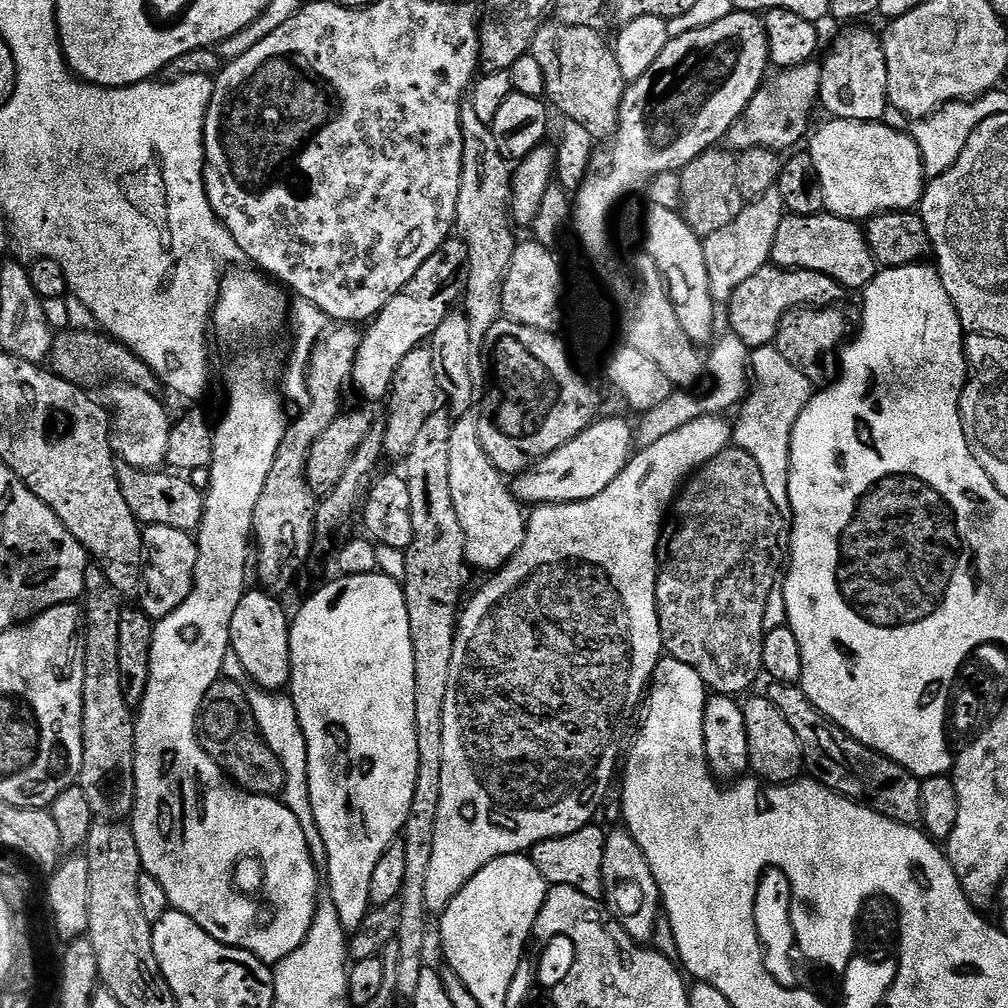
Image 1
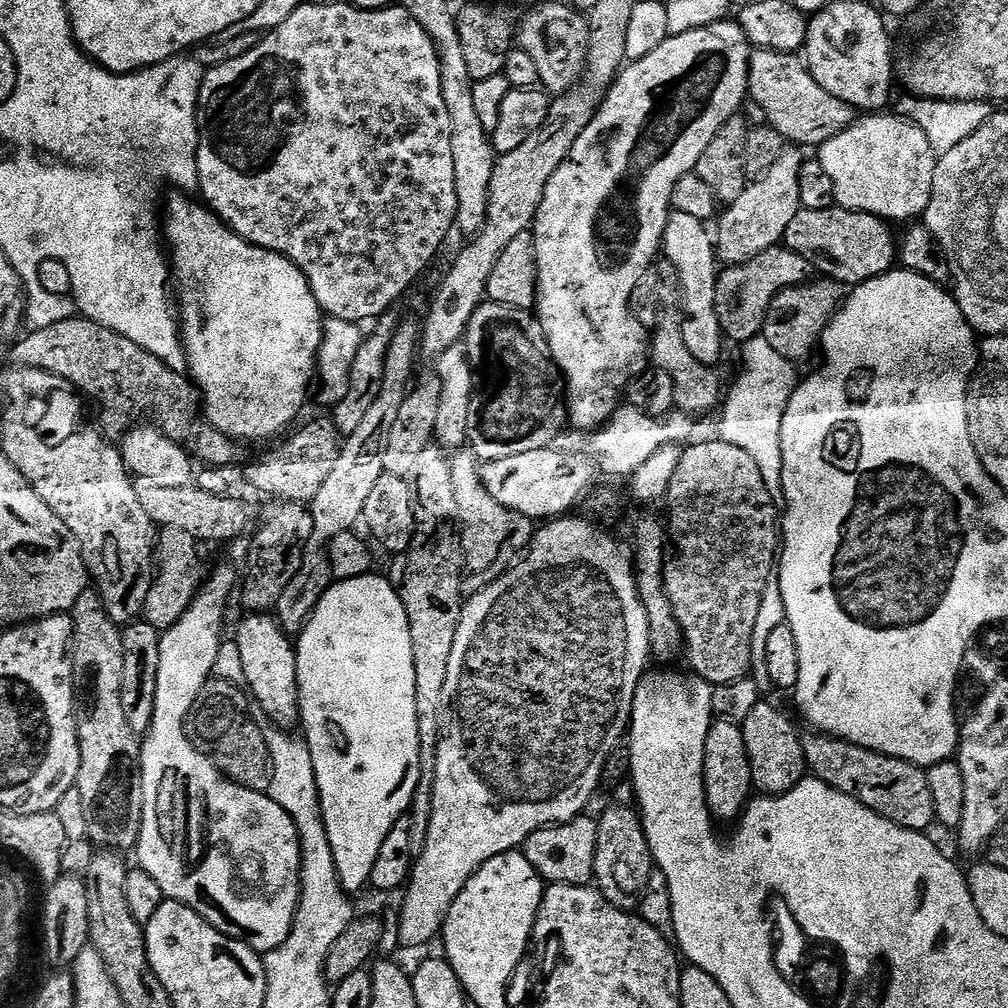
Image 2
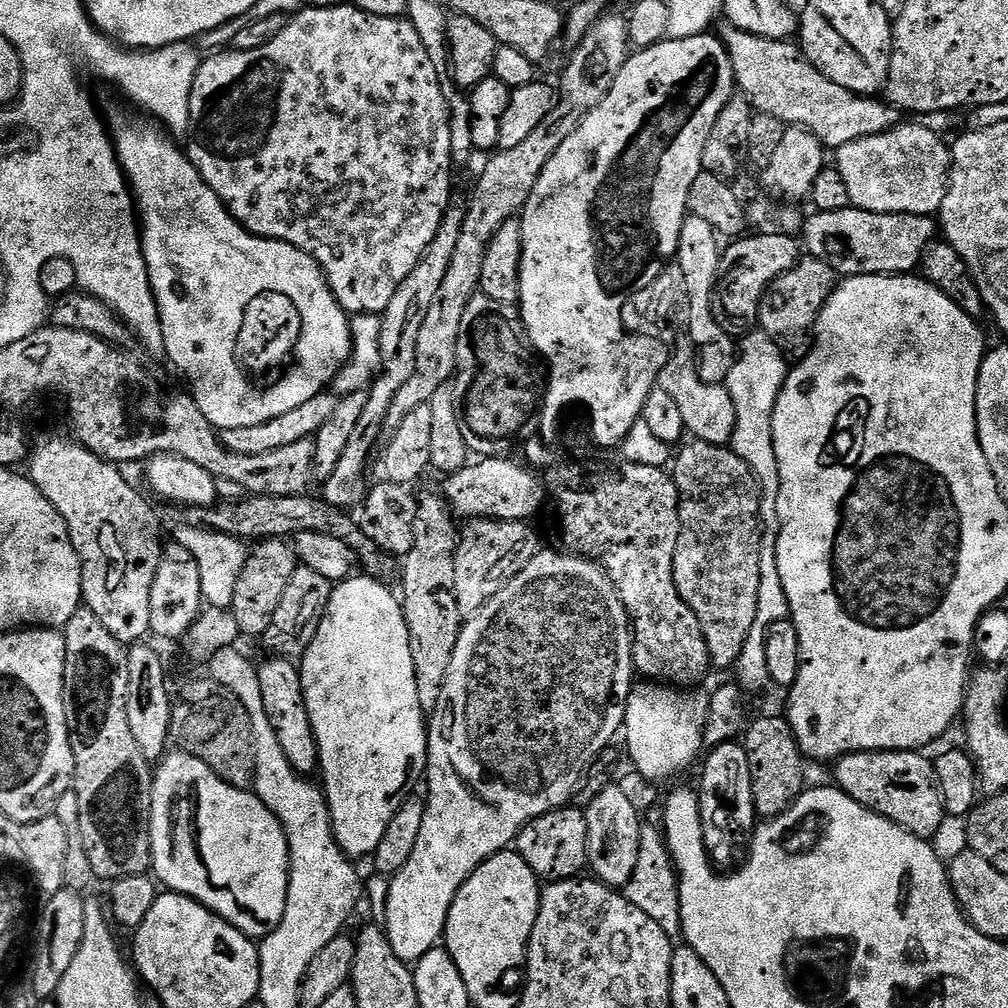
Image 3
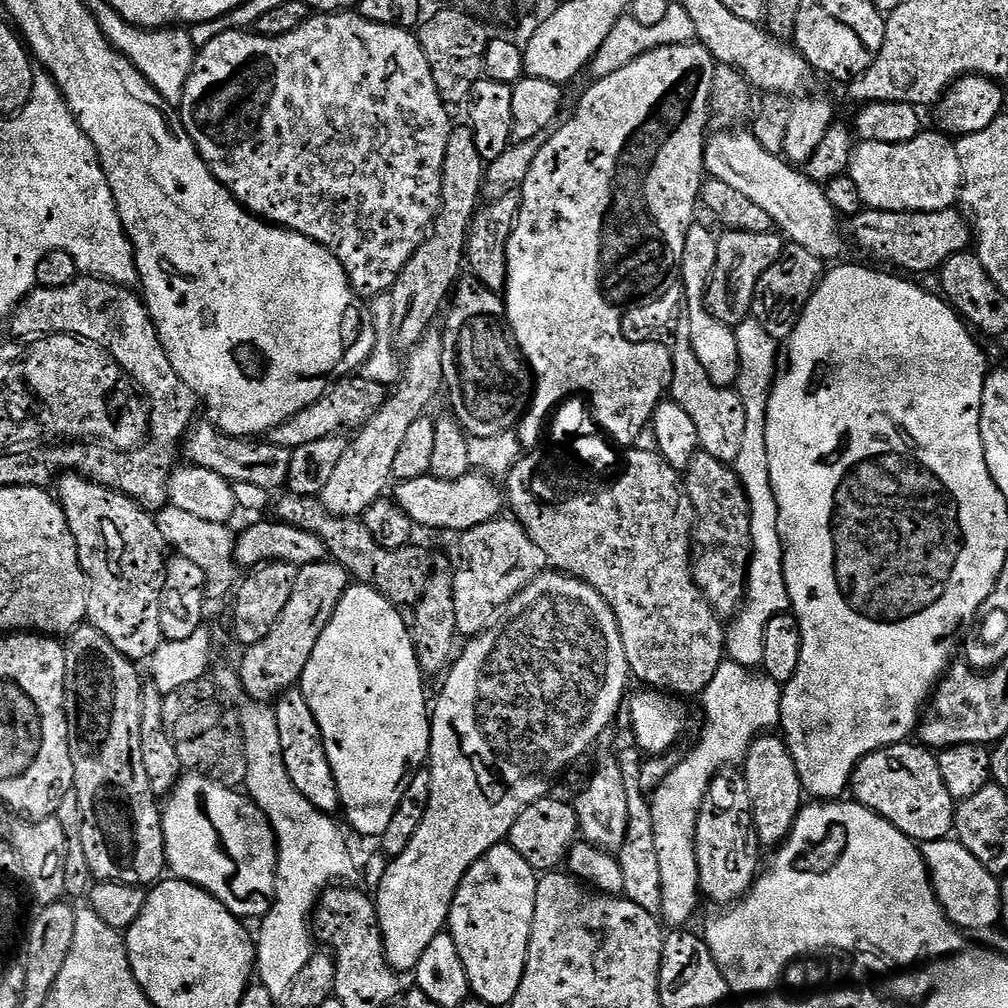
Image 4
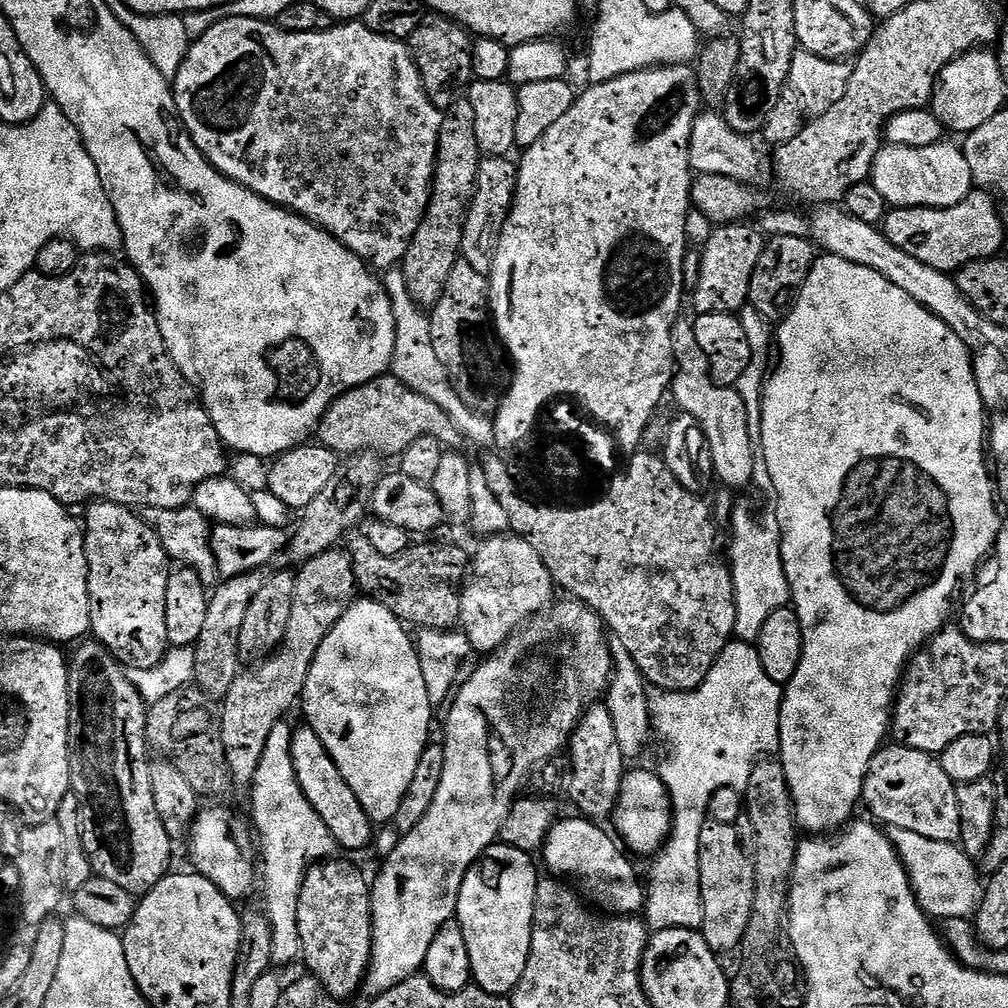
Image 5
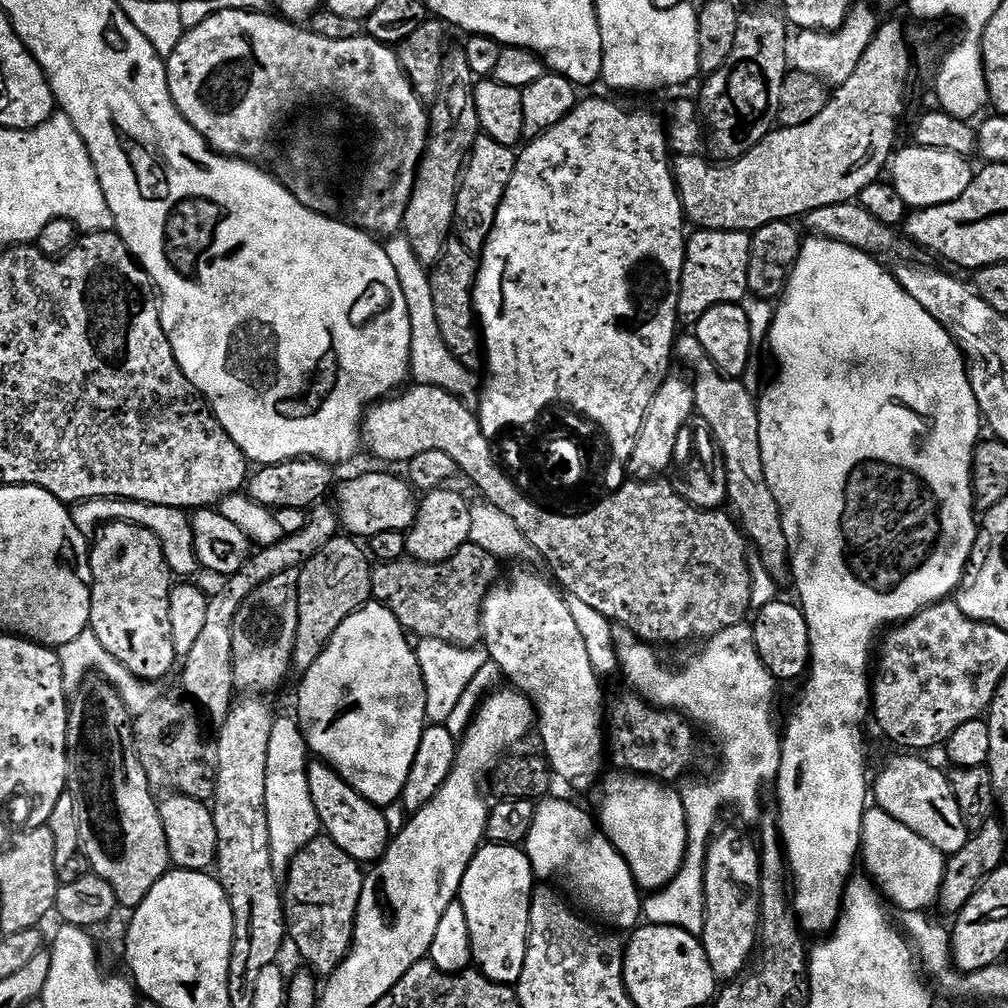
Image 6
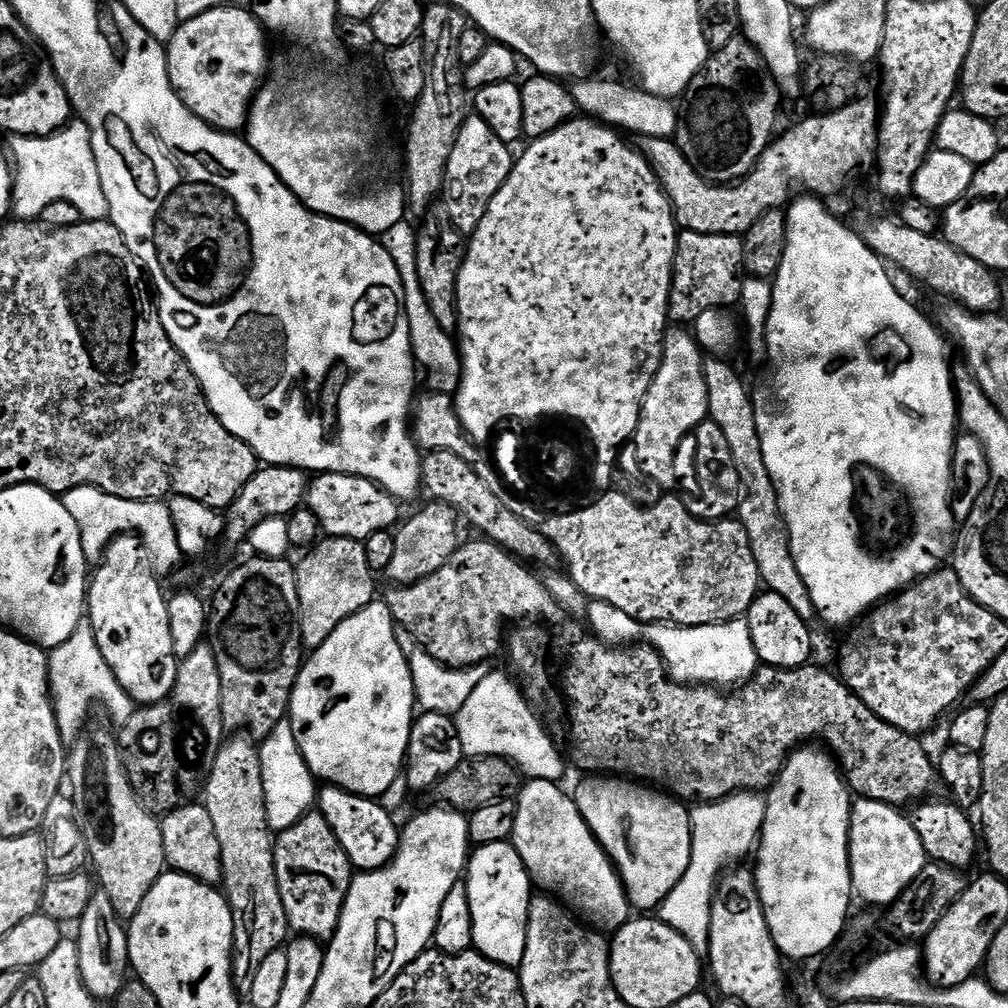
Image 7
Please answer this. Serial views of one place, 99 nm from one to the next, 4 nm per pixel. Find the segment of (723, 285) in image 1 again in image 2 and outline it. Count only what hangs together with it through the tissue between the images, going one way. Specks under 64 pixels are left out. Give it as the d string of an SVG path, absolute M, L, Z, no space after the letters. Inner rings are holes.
M785 150L782 158L778 158L774 166L770 166L766 175L753 179L748 187L742 190L742 195L719 213L720 229L715 229L714 243L721 265L745 264L750 262L750 258L777 247L783 241L786 226L790 226L794 214L801 210L798 182L805 157L796 152L799 151Z

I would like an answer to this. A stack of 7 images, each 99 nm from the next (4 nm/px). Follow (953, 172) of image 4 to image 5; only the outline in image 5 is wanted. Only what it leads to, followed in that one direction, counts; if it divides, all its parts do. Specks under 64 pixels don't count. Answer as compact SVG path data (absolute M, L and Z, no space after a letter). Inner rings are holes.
M949 142L934 146L906 148L896 145L881 147L872 164L871 181L891 207L953 208L973 191L970 162L966 162L963 147Z

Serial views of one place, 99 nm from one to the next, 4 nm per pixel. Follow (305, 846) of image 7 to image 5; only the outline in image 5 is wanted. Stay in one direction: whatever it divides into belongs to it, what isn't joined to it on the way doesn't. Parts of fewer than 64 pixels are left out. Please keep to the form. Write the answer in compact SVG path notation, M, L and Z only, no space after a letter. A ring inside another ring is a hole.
M329 858L319 864L312 865L304 876L302 890L298 898L298 938L300 939L300 955L302 964L305 964L307 971L315 976L316 981L320 983L321 989L328 992L336 1000L348 1000L352 996L352 991L358 988L363 981L364 973L368 971L368 963L372 961L372 889L370 887L369 877L364 877L358 869L352 864L347 864L341 858Z

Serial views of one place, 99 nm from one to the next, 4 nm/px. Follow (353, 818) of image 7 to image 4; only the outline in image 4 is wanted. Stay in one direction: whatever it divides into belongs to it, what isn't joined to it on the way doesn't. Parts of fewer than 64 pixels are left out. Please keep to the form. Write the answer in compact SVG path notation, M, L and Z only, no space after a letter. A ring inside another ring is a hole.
M299 687L283 692L274 701L276 717L278 718L278 738L282 741L286 770L290 774L290 782L318 810L329 814L341 811L338 782L334 782L334 770L330 770L330 762L326 758L326 750L322 742L322 730L318 730L318 718L306 706L306 698Z

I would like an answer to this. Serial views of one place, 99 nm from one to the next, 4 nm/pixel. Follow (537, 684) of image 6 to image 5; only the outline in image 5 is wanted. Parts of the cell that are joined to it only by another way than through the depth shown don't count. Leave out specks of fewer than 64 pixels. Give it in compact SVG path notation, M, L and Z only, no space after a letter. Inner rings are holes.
M501 534L481 539L479 543L476 553L471 553L470 567L460 590L458 624L469 639L473 653L491 654L533 613L549 607L554 585L546 562L538 558L538 550L521 536ZM593 703L583 713L578 727L568 741L566 756L570 761L566 796L572 799L573 806L577 808L573 809L585 820L604 822L607 816L609 819L616 811L616 799L620 797L626 761L622 746L618 746L618 734L614 734L614 718L610 718L607 703Z

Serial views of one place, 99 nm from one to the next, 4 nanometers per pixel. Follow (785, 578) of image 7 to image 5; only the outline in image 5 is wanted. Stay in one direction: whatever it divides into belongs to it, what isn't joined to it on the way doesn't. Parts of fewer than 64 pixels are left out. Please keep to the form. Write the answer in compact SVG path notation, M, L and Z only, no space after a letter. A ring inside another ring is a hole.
M677 319L672 327L672 345L676 355L676 371L672 374L670 396L688 416L693 416L695 423L704 434L704 443L712 455L712 470L717 481L725 489L737 490L755 481L754 466L758 462L757 449L750 442L750 426L746 418L746 402L736 393L735 387L723 388L712 380L708 373L708 359L698 346L691 319Z

